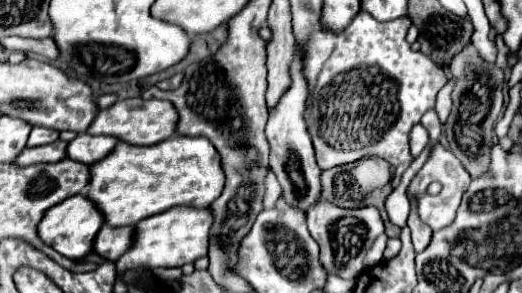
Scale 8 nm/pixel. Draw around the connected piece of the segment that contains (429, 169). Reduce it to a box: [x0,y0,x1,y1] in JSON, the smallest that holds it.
[408,145,470,231]

